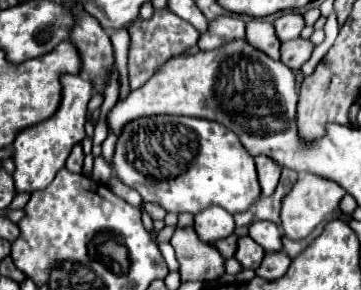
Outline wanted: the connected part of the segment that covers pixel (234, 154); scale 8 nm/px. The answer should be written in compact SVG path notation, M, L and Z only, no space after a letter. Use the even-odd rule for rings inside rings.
M159 115L159 117L145 117L129 123L121 137L117 139L117 149L113 155L113 165L117 177L139 191L143 201L155 201L163 205L171 213L199 213L211 205L219 205L231 215L247 211L255 199L261 195L261 187L257 181L255 161L253 157L241 147L241 141L233 131L223 127L221 123L213 123L207 119L193 119L193 117L175 117L175 115Z

